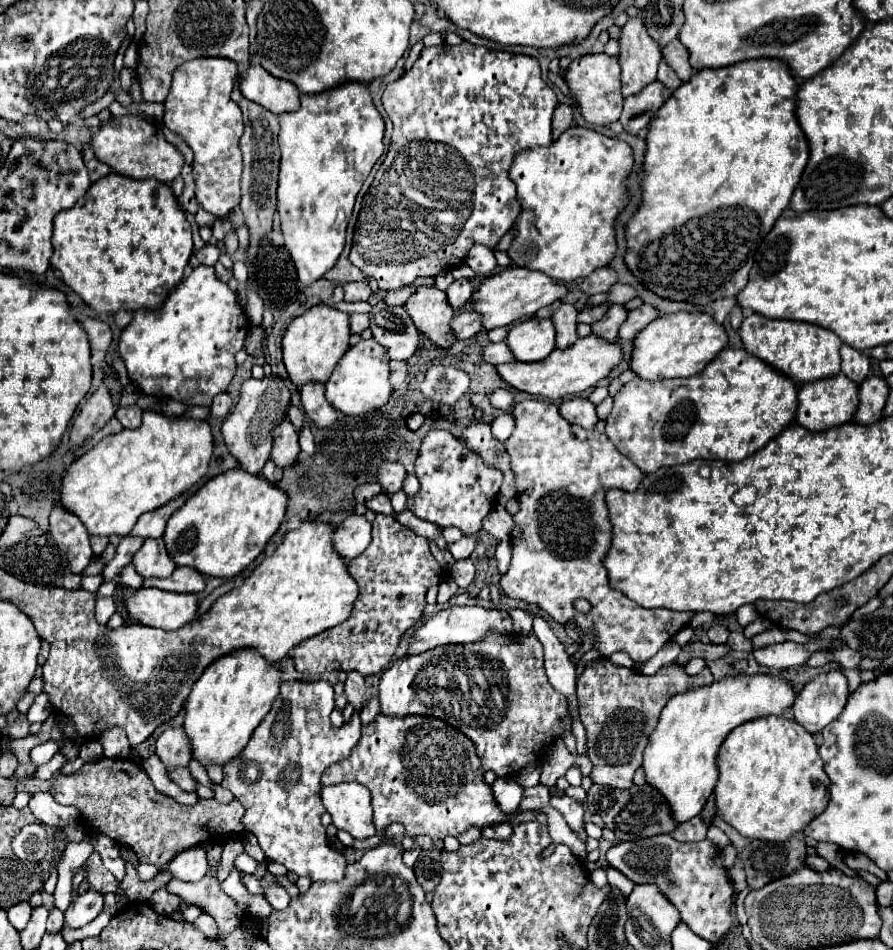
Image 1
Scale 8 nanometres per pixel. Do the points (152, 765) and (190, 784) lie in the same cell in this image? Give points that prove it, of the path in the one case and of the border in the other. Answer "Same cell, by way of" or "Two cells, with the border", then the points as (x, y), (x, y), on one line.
Two cells, with the border (169, 774), (170, 780), (173, 780), (177, 785), (179, 785), (179, 787), (181, 787), (181, 789), (184, 789), (188, 792), (195, 792)

